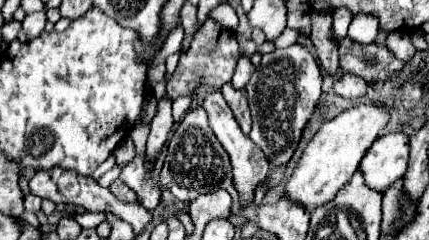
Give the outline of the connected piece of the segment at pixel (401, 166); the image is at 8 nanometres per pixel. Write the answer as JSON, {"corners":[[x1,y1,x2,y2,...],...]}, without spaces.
{"corners":[[400,132,378,138,360,162,366,186,384,194,408,168,408,138]]}

